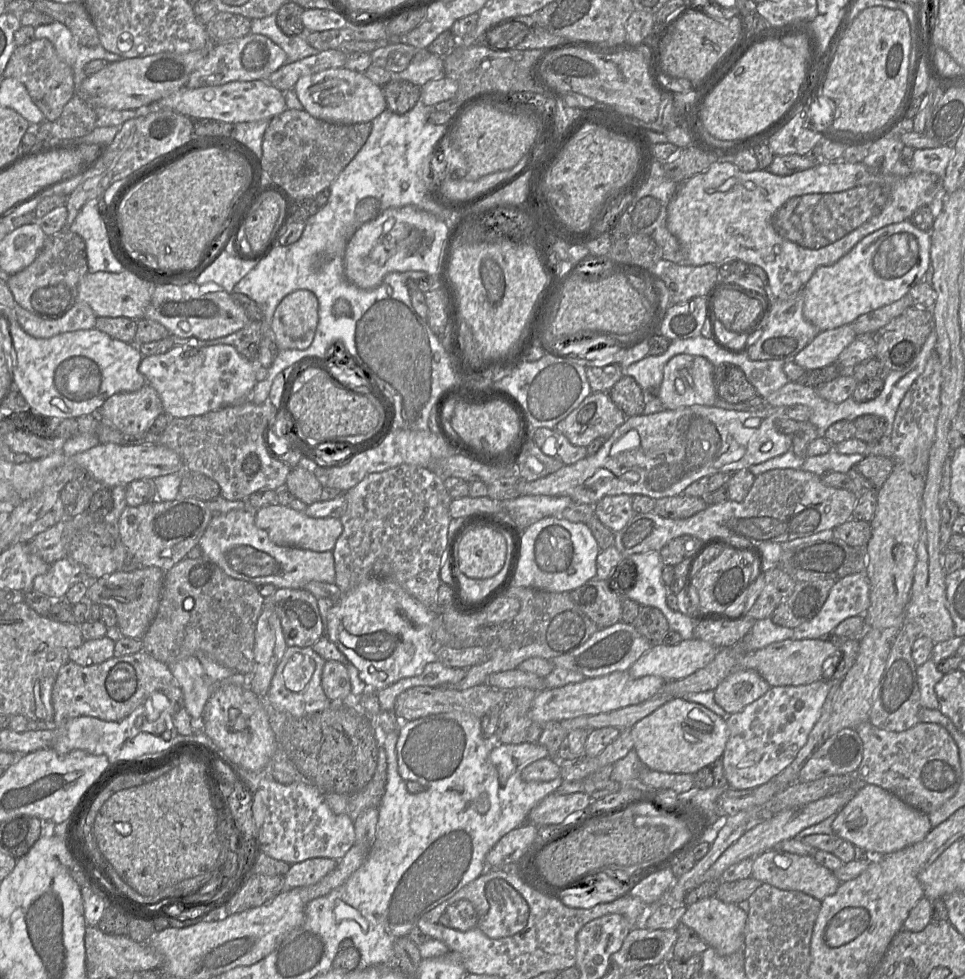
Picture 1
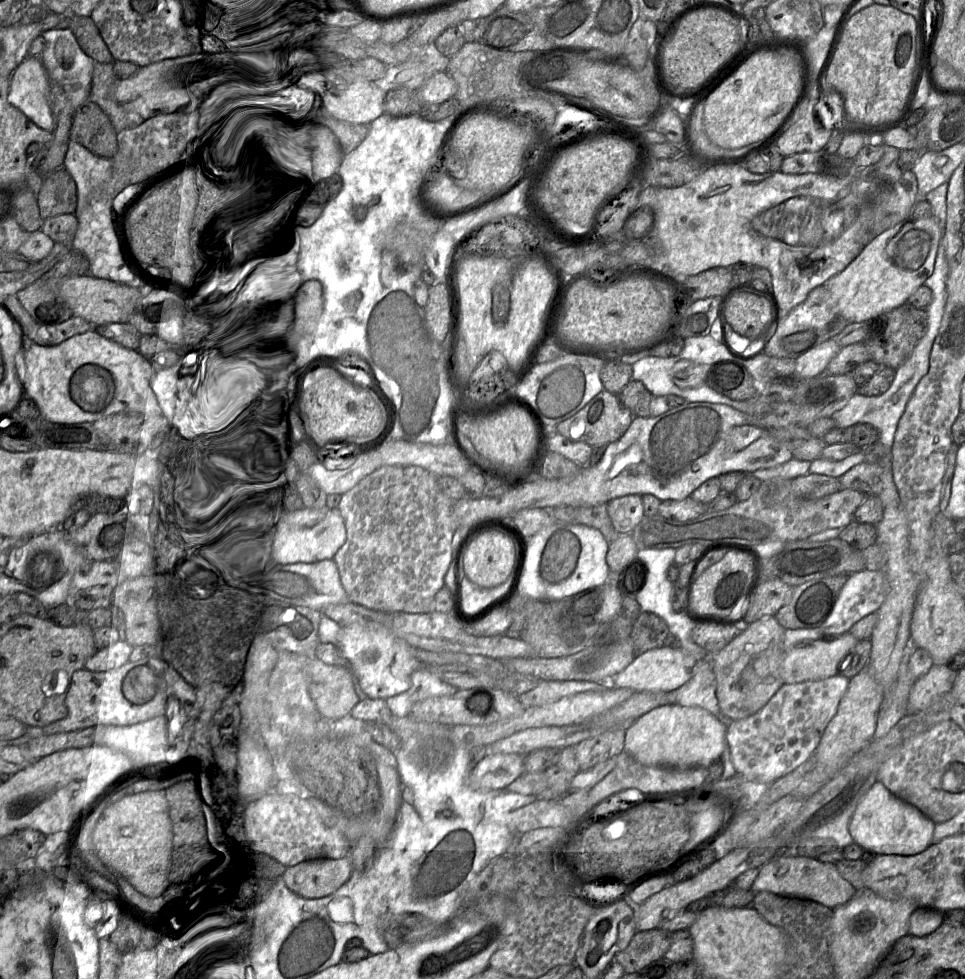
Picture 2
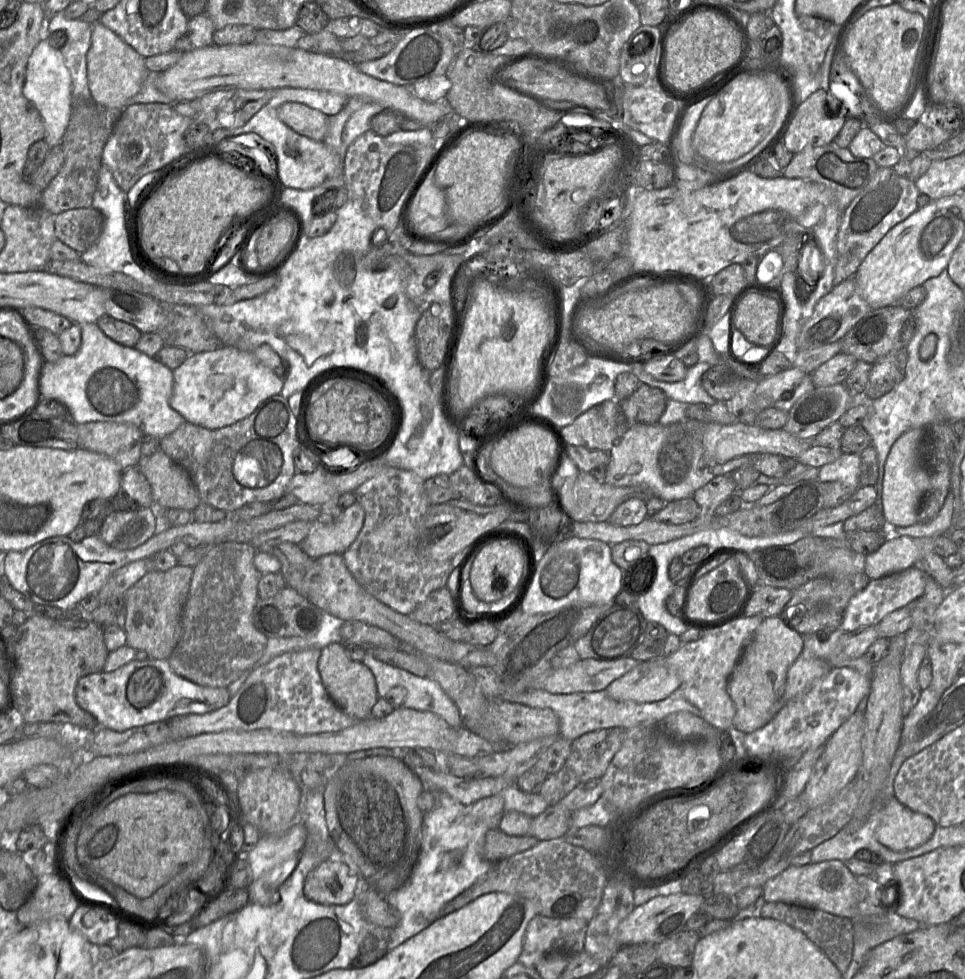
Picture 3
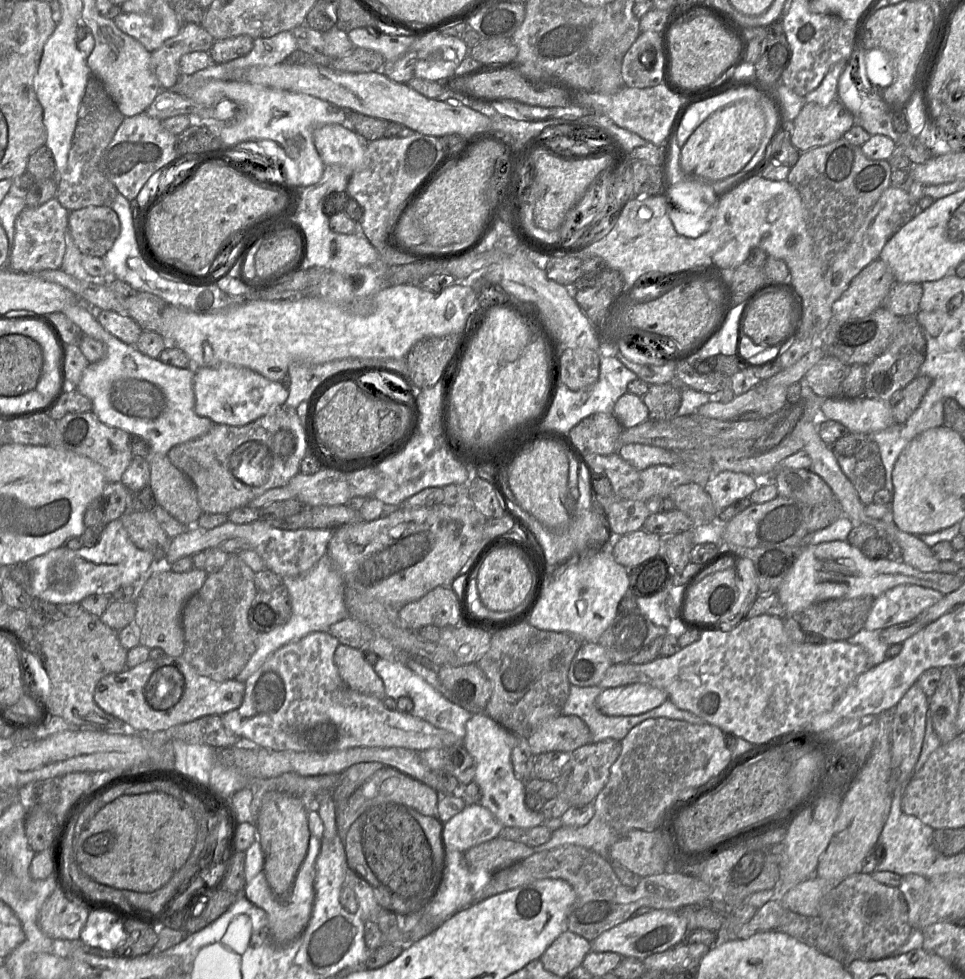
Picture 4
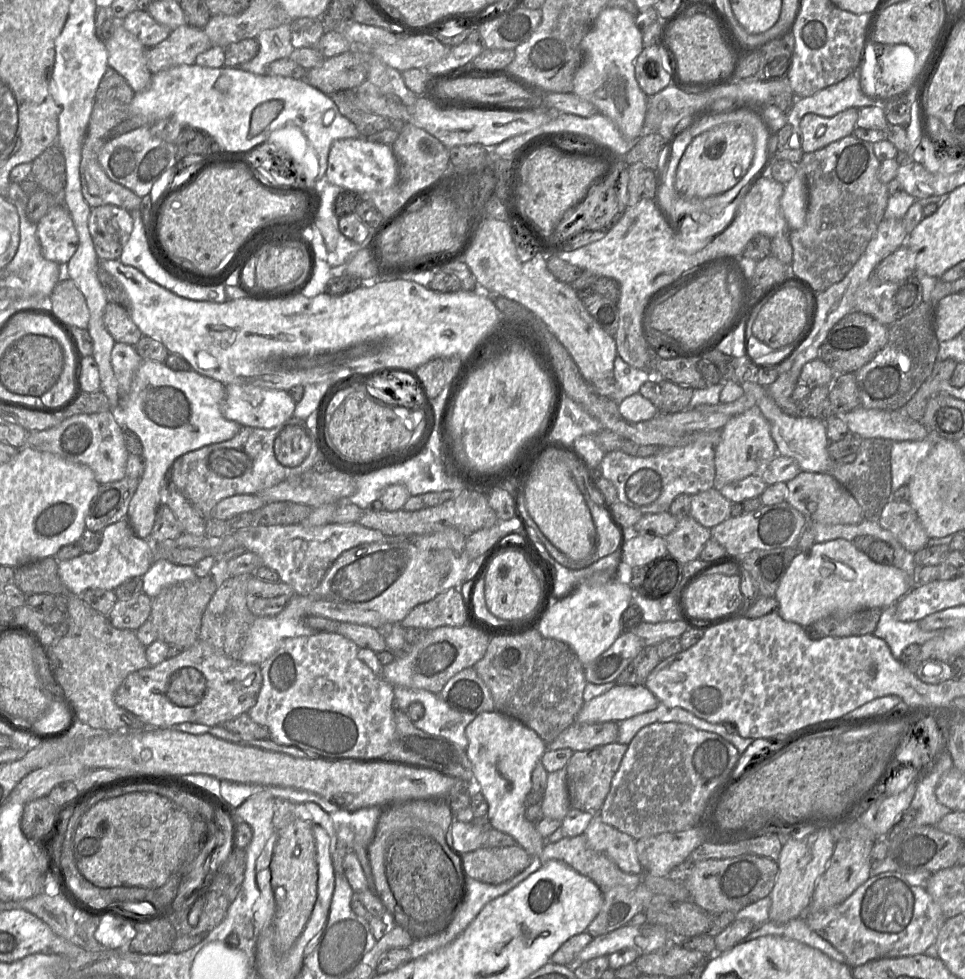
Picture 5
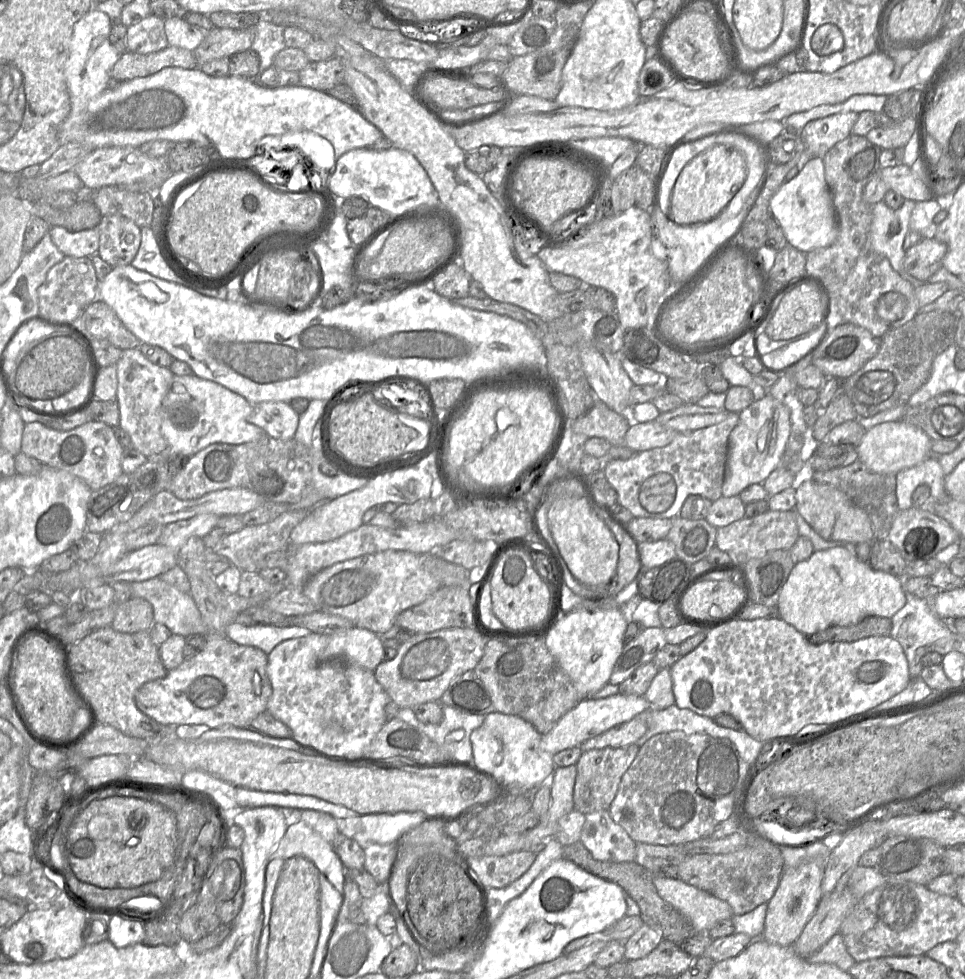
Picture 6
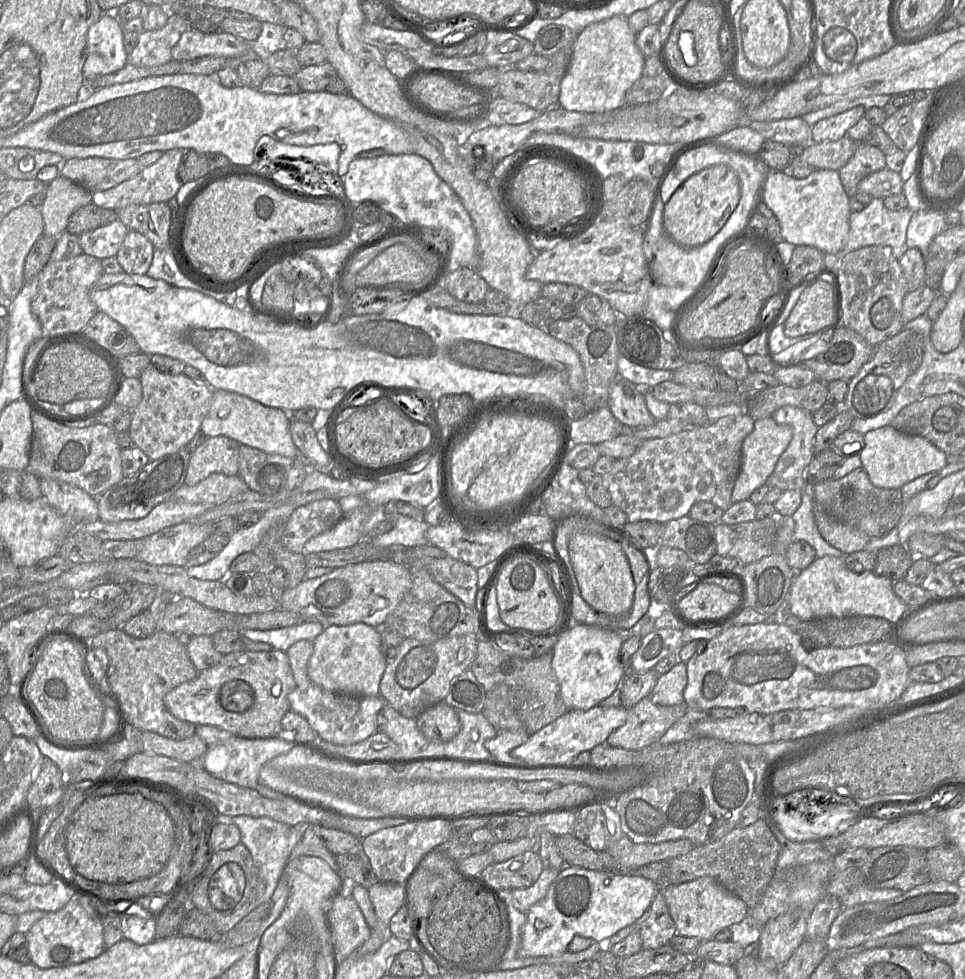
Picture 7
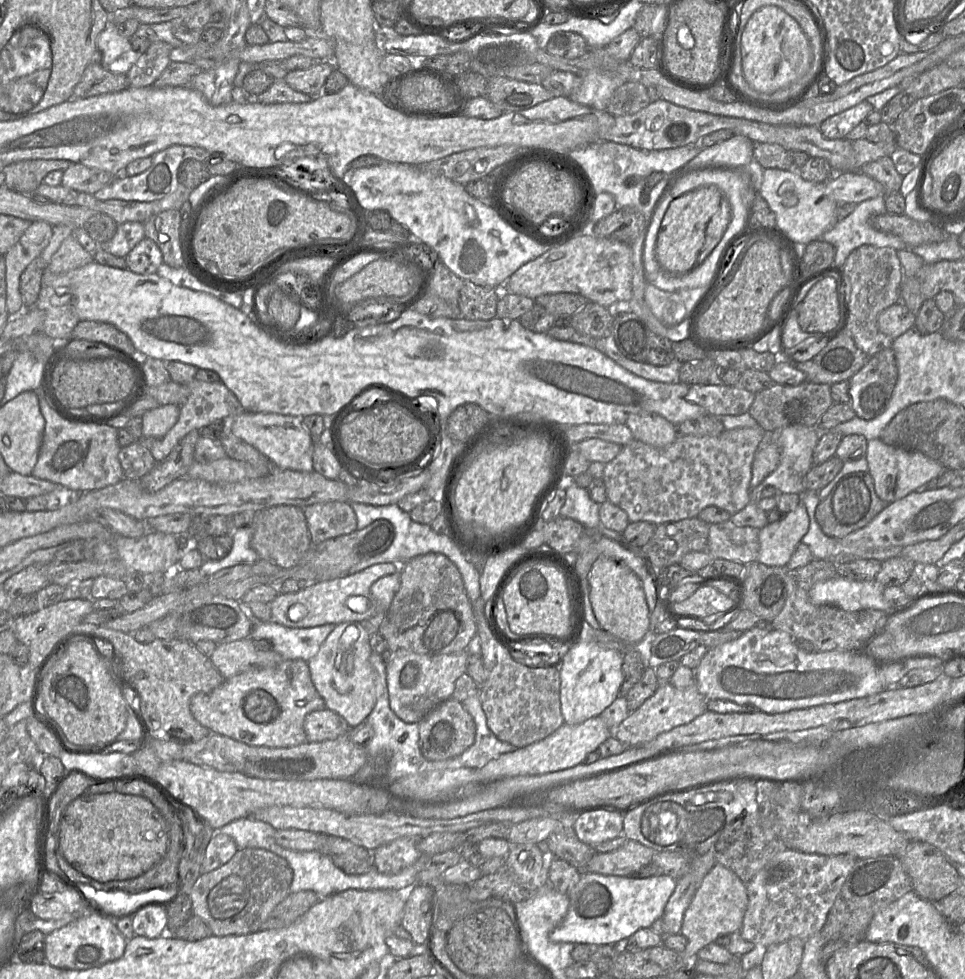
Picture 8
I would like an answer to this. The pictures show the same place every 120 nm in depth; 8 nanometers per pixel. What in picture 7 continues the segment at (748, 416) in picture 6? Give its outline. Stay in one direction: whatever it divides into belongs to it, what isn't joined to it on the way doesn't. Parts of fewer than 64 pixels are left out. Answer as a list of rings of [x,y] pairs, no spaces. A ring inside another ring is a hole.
[[[772,417],[755,420],[752,432],[742,444],[741,467],[731,495],[733,503],[749,499],[755,489],[766,483],[792,436],[793,429],[790,425],[776,423]]]

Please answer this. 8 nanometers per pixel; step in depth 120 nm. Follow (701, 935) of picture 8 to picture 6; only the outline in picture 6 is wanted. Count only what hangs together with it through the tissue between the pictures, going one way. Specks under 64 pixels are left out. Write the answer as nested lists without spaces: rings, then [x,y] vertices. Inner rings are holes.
[[[654,876],[653,883],[660,897],[686,916],[697,933],[707,933],[718,922],[733,917],[726,901],[679,878]]]

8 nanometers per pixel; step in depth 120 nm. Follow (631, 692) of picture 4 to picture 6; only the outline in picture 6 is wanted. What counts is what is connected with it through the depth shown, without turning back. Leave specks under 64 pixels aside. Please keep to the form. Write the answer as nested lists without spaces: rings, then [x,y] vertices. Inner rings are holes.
[[[619,692],[600,699],[585,697],[563,715],[547,734],[542,735],[540,749],[554,755],[568,748],[579,747],[584,741],[631,720],[650,707],[644,696],[622,695]]]

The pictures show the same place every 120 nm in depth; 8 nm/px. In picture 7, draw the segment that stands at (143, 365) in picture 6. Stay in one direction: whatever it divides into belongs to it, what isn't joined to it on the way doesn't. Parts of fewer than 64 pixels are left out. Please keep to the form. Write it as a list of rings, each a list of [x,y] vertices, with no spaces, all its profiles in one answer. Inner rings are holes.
[[[149,365],[140,375],[142,398],[139,404],[127,409],[116,403],[109,407],[97,419],[96,423],[113,426],[115,421],[125,412],[131,412],[129,433],[134,445],[141,449],[150,460],[173,454],[186,448],[194,435],[200,431],[206,417],[214,393],[207,383],[199,383],[184,374],[169,375]]]

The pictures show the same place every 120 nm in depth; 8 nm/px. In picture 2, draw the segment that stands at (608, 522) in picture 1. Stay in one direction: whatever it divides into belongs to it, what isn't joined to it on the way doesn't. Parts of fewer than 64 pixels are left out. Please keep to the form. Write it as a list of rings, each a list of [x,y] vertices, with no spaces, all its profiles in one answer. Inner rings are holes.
[[[637,494],[615,498],[606,506],[613,528],[618,534],[631,533],[644,518],[642,498]]]

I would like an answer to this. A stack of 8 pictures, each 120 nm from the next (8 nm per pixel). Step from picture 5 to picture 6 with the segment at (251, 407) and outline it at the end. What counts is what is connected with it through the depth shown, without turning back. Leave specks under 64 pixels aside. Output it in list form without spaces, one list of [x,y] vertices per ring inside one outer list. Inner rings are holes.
[[[261,402],[254,405],[253,423],[269,437],[292,440],[298,428],[299,416],[288,402]]]

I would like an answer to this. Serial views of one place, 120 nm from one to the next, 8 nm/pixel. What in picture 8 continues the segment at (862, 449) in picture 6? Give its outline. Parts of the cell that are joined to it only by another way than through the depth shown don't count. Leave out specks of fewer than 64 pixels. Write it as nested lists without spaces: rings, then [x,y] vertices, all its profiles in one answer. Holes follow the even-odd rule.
[[[880,438],[868,441],[865,459],[868,462],[868,473],[873,478],[877,495],[888,503],[895,502],[911,492],[917,491],[919,487],[937,479],[947,470],[920,452],[887,445]]]

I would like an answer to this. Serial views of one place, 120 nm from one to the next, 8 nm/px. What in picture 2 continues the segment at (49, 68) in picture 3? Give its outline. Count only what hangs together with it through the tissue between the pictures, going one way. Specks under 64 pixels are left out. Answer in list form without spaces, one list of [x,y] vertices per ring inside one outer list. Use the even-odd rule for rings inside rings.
[[[26,57],[10,76],[8,101],[37,126],[54,131],[49,105],[50,79],[38,57]]]

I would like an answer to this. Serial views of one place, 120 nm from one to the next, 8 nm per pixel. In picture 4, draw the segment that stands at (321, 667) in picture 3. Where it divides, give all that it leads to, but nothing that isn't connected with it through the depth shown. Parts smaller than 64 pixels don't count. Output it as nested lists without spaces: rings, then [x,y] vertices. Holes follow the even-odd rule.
[[[340,643],[334,653],[334,662],[349,689],[381,700],[387,697],[382,679],[365,660],[362,650]]]

